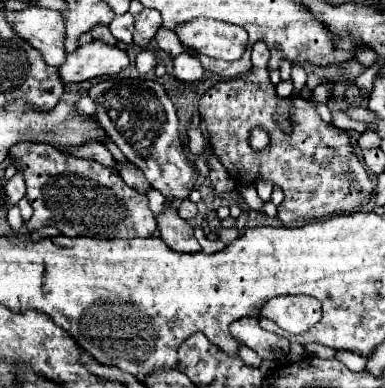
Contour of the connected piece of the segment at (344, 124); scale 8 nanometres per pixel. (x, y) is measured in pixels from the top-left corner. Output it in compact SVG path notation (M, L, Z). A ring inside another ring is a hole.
M334 111L332 113L334 126L344 130L354 130L360 134L366 131L365 122L351 120L344 112Z

